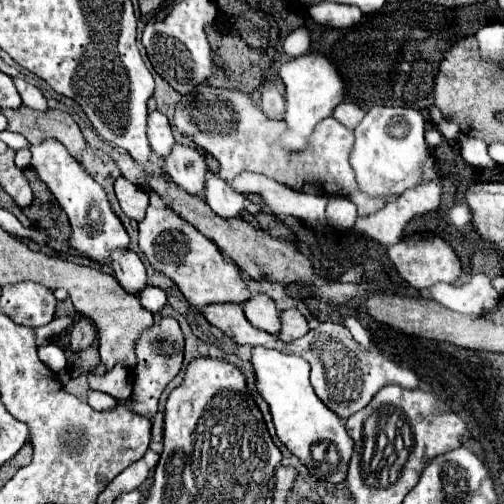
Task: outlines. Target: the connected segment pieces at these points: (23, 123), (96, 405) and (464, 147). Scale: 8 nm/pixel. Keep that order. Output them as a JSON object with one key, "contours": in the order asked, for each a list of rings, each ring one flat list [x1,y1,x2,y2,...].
{"contours":[[[26,106,18,110,4,110,8,118,8,130,22,134,30,144,40,144,42,140,54,138,66,146,70,156,80,160,86,150,86,140,74,122,74,118,62,110,46,110,34,112]],[[92,390,92,392,88,394,88,404,90,404,94,410,102,412,102,410,114,408,114,406,118,404,118,400,112,398,112,396,108,396,108,394,104,394,104,392,94,392,94,390]],[[462,134,460,152,462,152,462,158,474,168,490,168,490,166,494,166,494,160,488,156,486,142,480,140,480,138]]]}

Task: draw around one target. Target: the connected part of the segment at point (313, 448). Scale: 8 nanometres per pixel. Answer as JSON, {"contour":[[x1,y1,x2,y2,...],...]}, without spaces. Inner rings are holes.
{"contour":[[262,346,252,348,250,362,256,374,256,390,270,406,276,434,282,440,282,444,294,456,306,462,310,474,318,480,330,484,342,482,346,478,348,460,352,456,352,438,346,434,344,422,332,410,328,410,314,394,308,380,308,362,300,356,282,354,278,350]]}

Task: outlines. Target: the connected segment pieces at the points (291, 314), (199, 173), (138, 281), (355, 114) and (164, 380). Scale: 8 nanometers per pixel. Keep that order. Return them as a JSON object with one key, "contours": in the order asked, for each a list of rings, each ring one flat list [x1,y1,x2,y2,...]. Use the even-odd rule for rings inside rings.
{"contours":[[[296,308,284,310,284,312,280,314,280,320,282,320,282,328,280,328,278,338,284,340,284,342,292,342,292,340,304,336,304,334,310,330,306,318,304,318]],[[174,144,170,156,166,158,164,172,188,194,204,198,208,168,204,164,204,156,196,148]],[[132,250,114,252,112,268,114,268,114,276,118,278,122,288,128,294,140,296,142,288,146,288,146,268,144,268,142,260,138,258,138,254,134,254]],[[342,102,334,108,334,114,332,114,340,124,344,124,346,128,354,130,356,124,364,118,364,110,358,108,356,104,350,104,350,102]],[[162,318,150,330,146,330,138,340,138,364,134,368,134,388,128,404,140,416,154,418,158,408,158,398,168,382,180,372,184,358,184,336,180,324,174,318]]]}

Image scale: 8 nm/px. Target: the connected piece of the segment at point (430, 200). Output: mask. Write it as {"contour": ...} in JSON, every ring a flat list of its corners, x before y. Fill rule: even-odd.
{"contour":[[430,180,420,186,406,190,404,194,390,200,380,212,364,216,356,222,358,230,364,230,366,236,390,246,402,238,404,226,418,214,436,210,442,200,442,180]]}

